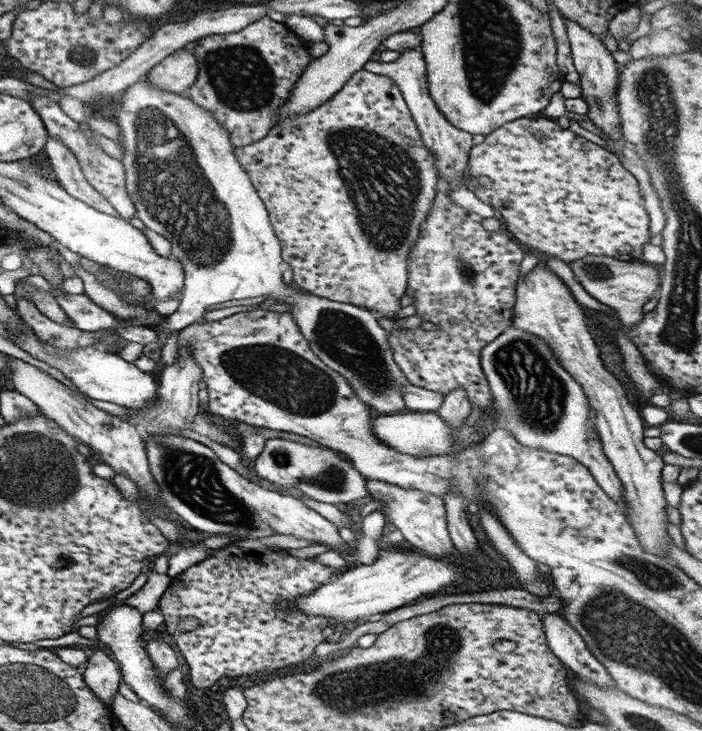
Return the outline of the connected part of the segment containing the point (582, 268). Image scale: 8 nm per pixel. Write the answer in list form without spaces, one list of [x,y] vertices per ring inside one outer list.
[[[587,255],[577,261],[566,263],[574,279],[585,292],[595,298],[617,315],[623,327],[630,327],[643,318],[642,306],[653,298],[653,292],[659,287],[661,276],[658,266],[648,265],[643,262],[622,262],[613,258]]]

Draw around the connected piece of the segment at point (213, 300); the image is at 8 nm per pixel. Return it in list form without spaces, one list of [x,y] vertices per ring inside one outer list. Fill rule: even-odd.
[[[141,76],[137,82],[123,90],[115,122],[123,146],[121,162],[125,173],[125,190],[135,207],[136,217],[147,229],[160,234],[169,242],[170,256],[179,261],[183,268],[181,302],[177,310],[166,317],[167,320],[162,324],[164,327],[155,330],[157,340],[144,344],[140,352],[155,362],[156,376],[162,367],[159,352],[169,332],[181,330],[198,320],[211,305],[263,296],[277,301],[278,304],[289,306],[288,314],[295,320],[294,323],[307,341],[309,350],[327,368],[343,376],[363,404],[371,406],[381,414],[406,411],[400,392],[408,384],[407,380],[393,360],[387,340],[388,332],[379,326],[371,312],[351,304],[329,301],[282,284],[279,241],[272,231],[266,208],[257,196],[247,173],[236,161],[228,132],[216,123],[210,112],[180,93],[150,86],[150,82]]]

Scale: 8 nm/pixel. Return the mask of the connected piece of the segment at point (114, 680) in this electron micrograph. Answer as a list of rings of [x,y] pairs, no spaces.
[[[93,651],[86,659],[85,670],[81,674],[84,684],[98,699],[111,709],[112,696],[121,682],[120,668],[102,651]]]

